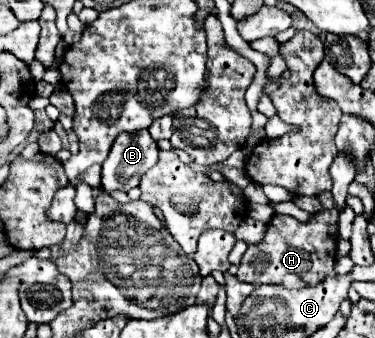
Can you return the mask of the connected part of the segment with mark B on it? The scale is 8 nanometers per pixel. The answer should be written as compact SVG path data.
M140 130L140 132L136 132L136 134L122 132L122 134L114 140L106 162L102 164L102 188L104 188L104 192L112 192L112 190L128 192L130 188L138 186L140 178L142 178L156 162L158 162L158 144L156 144L156 140L152 140L152 136L150 136L148 130Z

